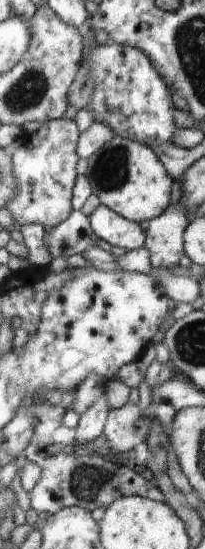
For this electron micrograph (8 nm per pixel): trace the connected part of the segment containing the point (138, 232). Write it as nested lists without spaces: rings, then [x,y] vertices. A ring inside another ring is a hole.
[[[100,203],[88,218],[93,233],[112,246],[128,250],[144,247],[146,233],[139,223],[121,217],[121,214],[115,213],[105,205]]]

